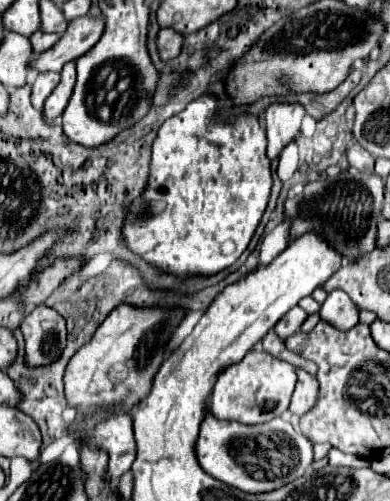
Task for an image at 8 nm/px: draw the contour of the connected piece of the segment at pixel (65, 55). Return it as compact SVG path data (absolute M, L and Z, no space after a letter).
M76 18L48 52L42 52L36 60L32 60L30 68L36 72L60 72L66 62L86 54L100 40L102 32L104 24L98 18Z

